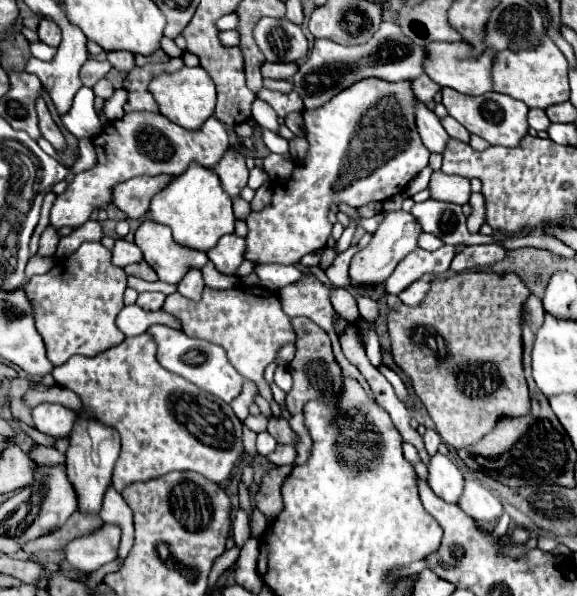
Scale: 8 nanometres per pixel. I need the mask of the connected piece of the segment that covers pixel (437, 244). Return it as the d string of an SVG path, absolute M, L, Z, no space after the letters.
M422 233L418 238L418 247L427 251L434 251L444 245L442 240L436 240L434 234Z

